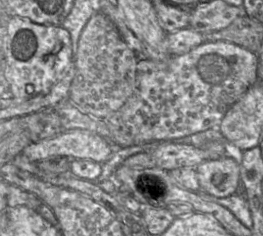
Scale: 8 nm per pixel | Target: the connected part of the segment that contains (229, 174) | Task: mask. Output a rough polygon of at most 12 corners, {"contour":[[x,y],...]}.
{"contour":[[232,156],[203,161],[195,170],[200,188],[233,195],[241,165]]}

